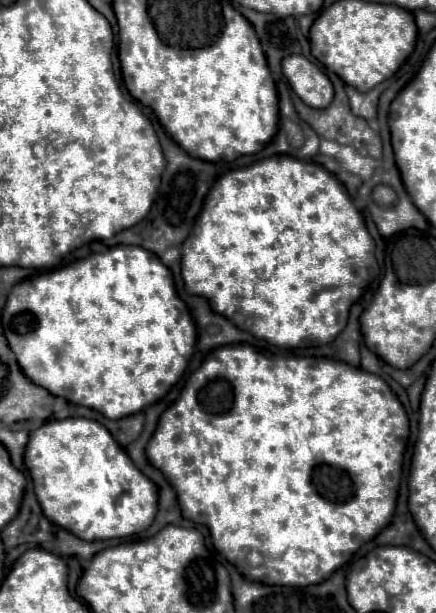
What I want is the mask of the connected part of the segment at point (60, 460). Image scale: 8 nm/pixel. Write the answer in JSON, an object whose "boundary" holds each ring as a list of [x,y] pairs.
{"boundary":[[[65,418],[45,422],[41,428],[29,434],[29,444],[25,448],[25,466],[33,478],[35,494],[45,516],[87,542],[125,538],[143,532],[155,518],[159,500],[155,482],[149,480],[141,470],[137,470],[127,452],[117,446],[109,430],[95,420]]]}

